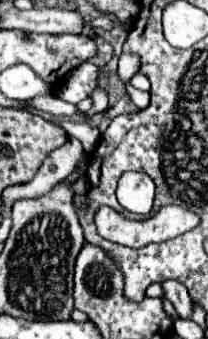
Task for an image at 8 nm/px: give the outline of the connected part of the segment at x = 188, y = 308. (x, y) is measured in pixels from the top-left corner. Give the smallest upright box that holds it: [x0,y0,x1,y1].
[162,280,192,318]

